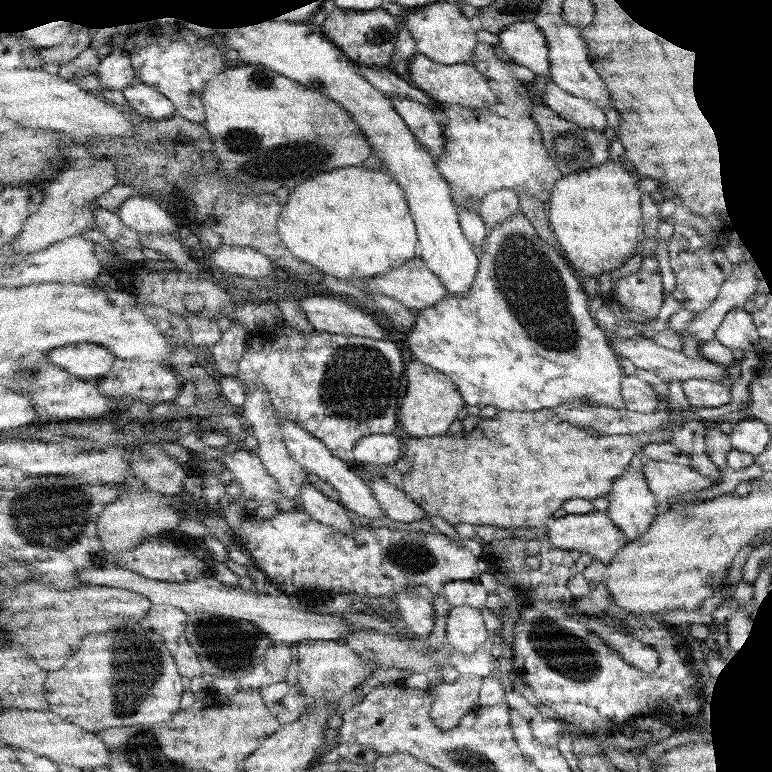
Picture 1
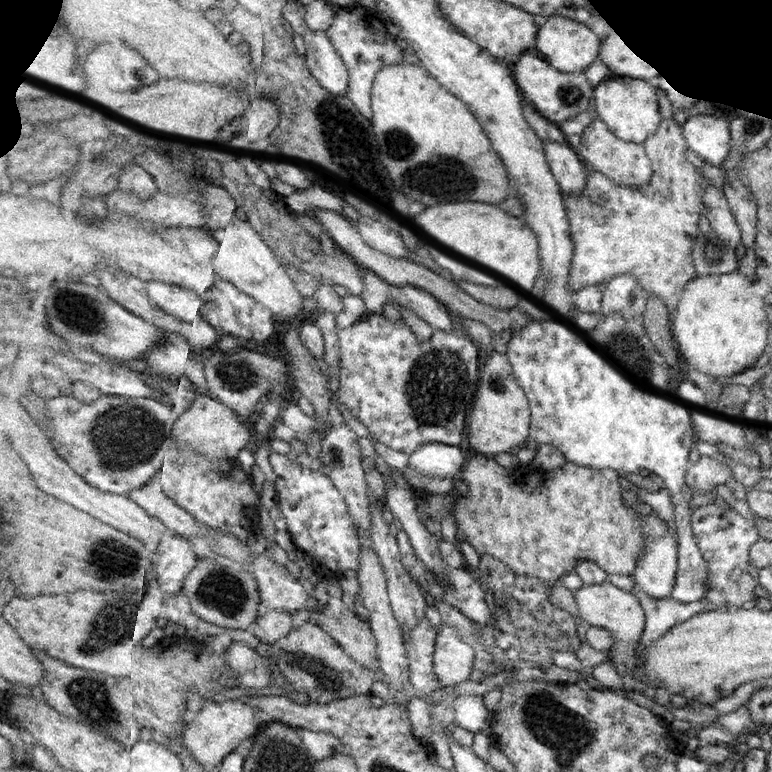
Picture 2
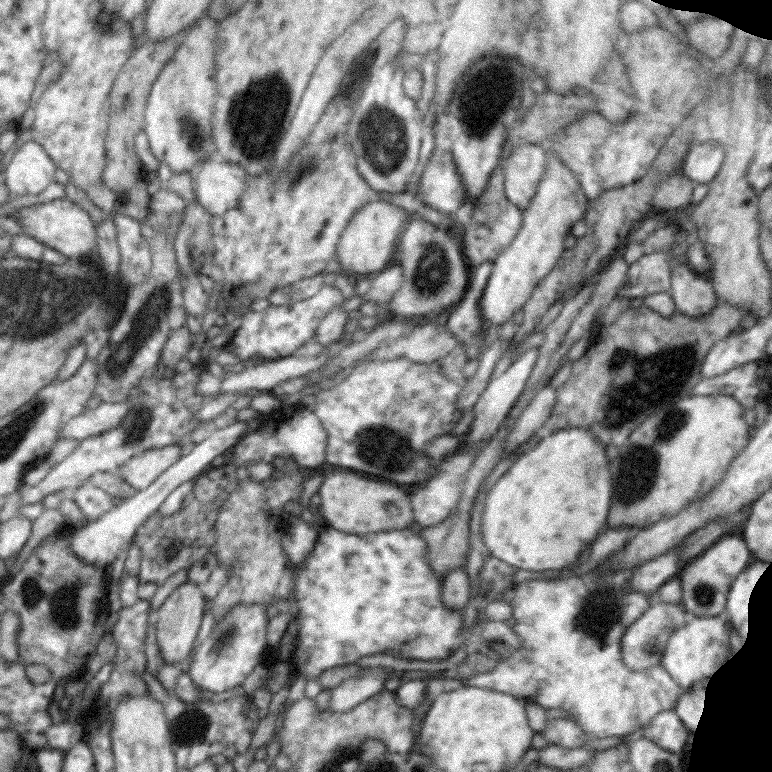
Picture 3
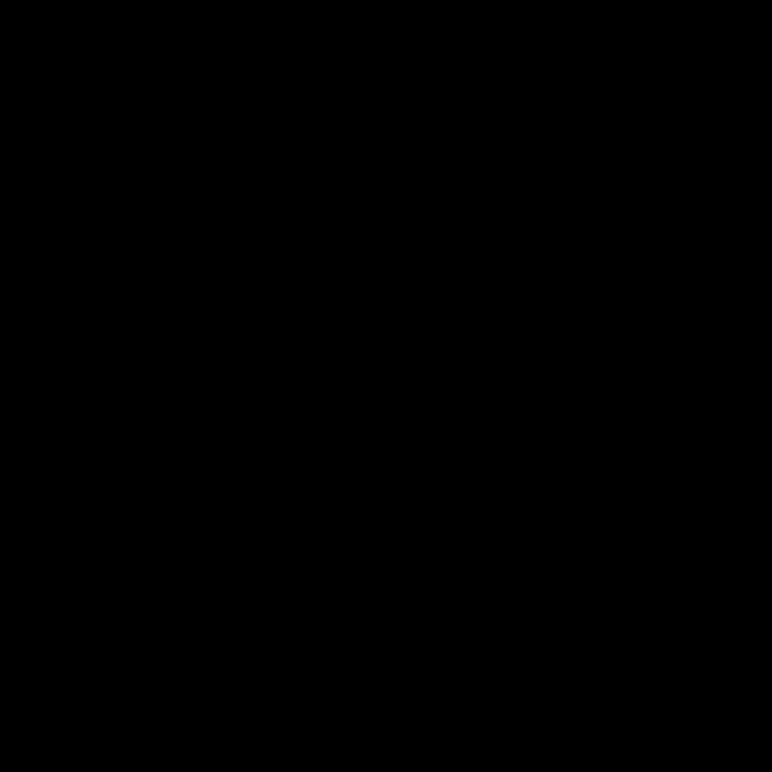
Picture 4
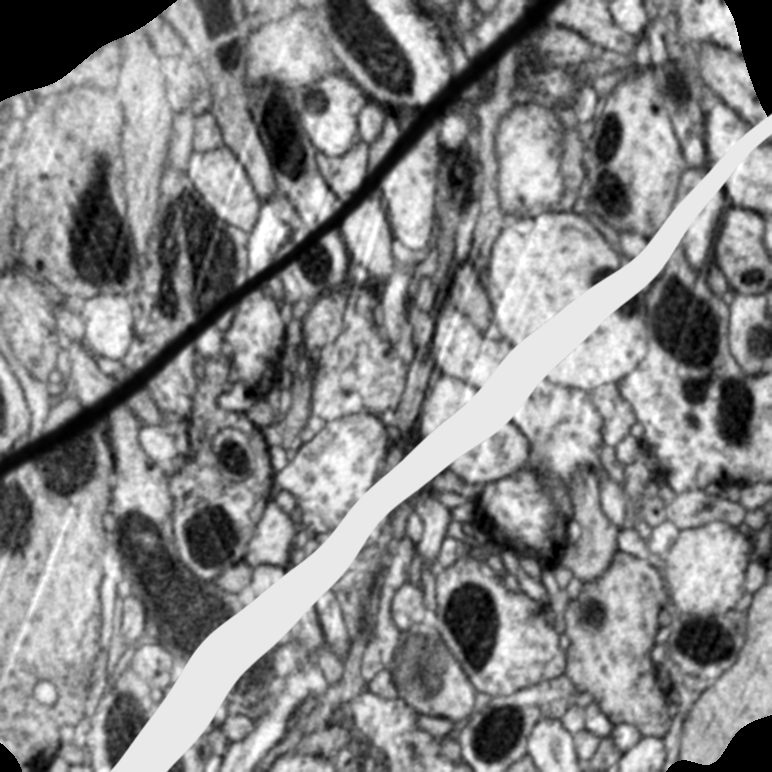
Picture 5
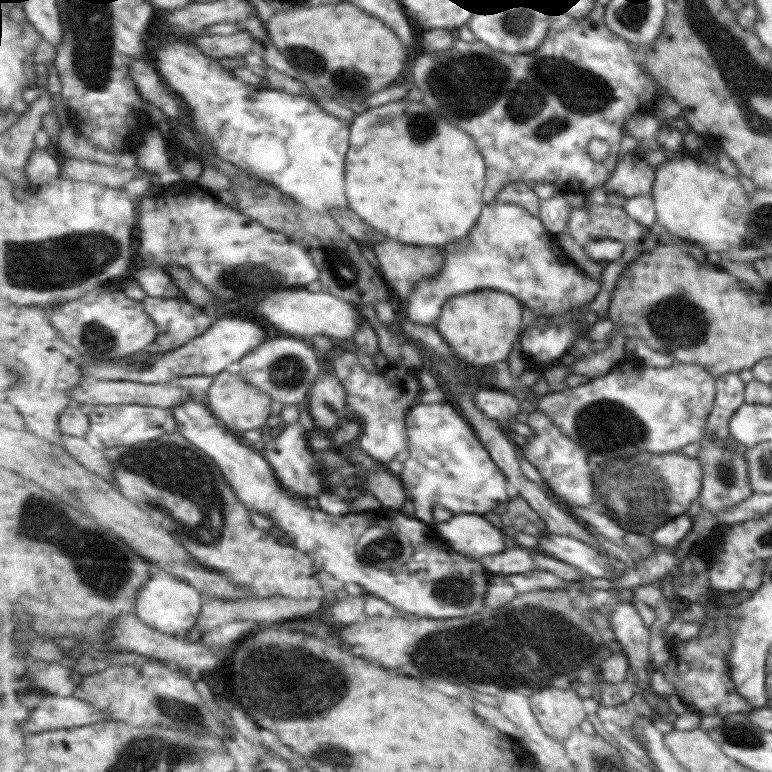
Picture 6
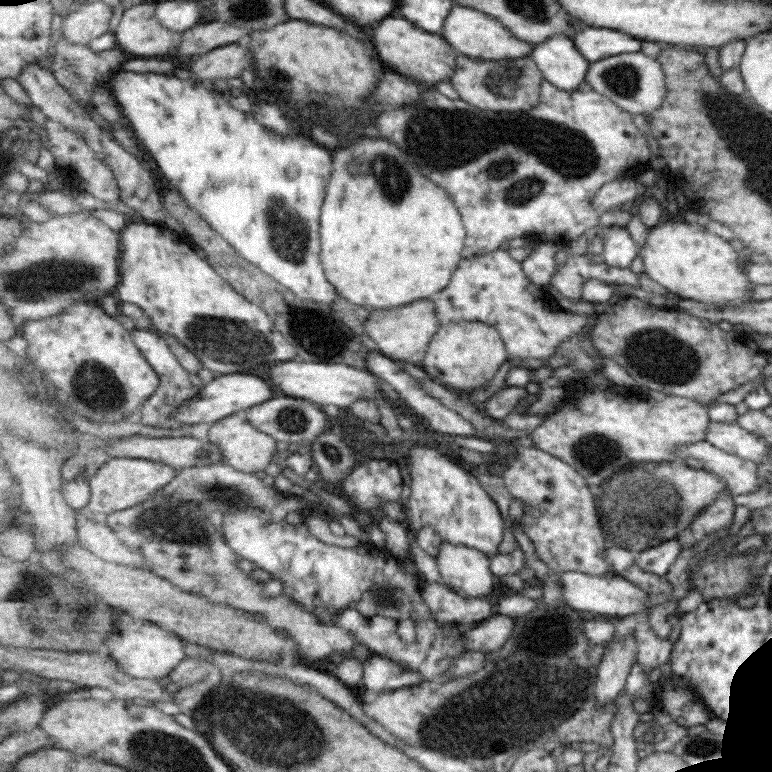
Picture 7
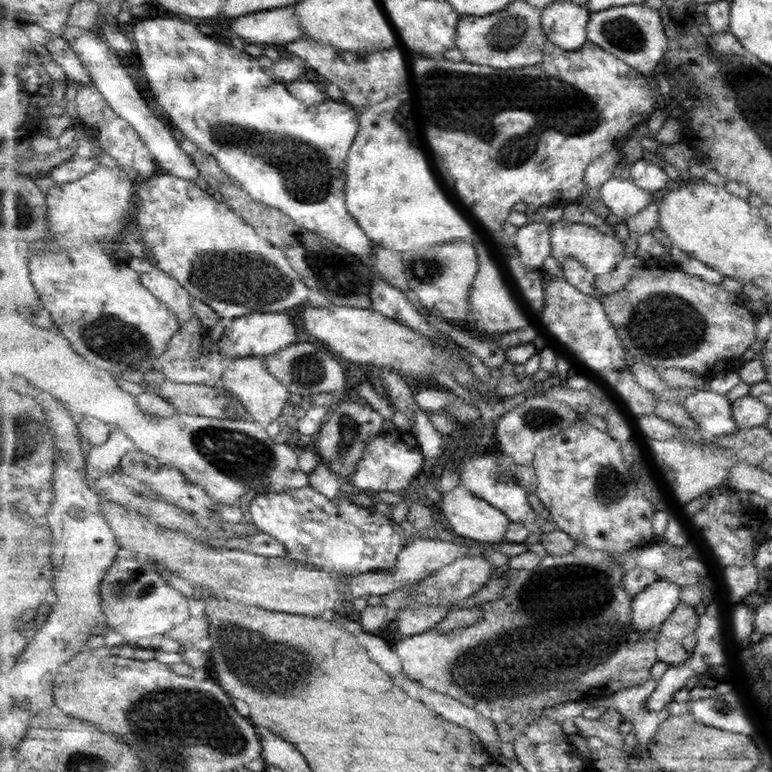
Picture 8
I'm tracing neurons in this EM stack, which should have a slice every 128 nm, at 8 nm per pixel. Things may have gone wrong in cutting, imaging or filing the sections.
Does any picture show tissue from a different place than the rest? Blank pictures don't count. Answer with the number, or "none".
none

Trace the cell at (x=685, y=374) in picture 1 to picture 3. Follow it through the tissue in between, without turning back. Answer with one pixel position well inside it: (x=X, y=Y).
(x=356, y=690)

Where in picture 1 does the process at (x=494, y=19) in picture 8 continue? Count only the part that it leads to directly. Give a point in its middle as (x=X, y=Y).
(x=462, y=84)

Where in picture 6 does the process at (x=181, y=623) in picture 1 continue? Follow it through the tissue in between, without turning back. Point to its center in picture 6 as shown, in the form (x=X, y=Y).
(x=167, y=603)

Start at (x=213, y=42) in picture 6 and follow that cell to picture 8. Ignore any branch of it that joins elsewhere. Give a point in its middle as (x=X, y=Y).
(x=282, y=27)

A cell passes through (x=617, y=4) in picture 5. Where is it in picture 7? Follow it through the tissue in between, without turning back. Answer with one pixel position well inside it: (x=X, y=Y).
(x=183, y=15)

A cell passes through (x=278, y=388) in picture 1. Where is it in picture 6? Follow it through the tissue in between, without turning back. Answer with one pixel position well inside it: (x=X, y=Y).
(x=380, y=401)

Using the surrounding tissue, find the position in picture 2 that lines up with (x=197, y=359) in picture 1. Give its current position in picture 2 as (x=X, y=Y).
(x=299, y=307)

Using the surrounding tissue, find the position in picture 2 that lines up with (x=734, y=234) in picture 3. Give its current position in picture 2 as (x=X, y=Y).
(x=197, y=100)

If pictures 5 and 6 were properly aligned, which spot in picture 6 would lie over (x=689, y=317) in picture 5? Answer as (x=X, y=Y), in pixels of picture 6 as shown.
(x=466, y=78)

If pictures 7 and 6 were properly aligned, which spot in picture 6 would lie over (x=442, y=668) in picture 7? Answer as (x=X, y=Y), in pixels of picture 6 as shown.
(x=449, y=604)

